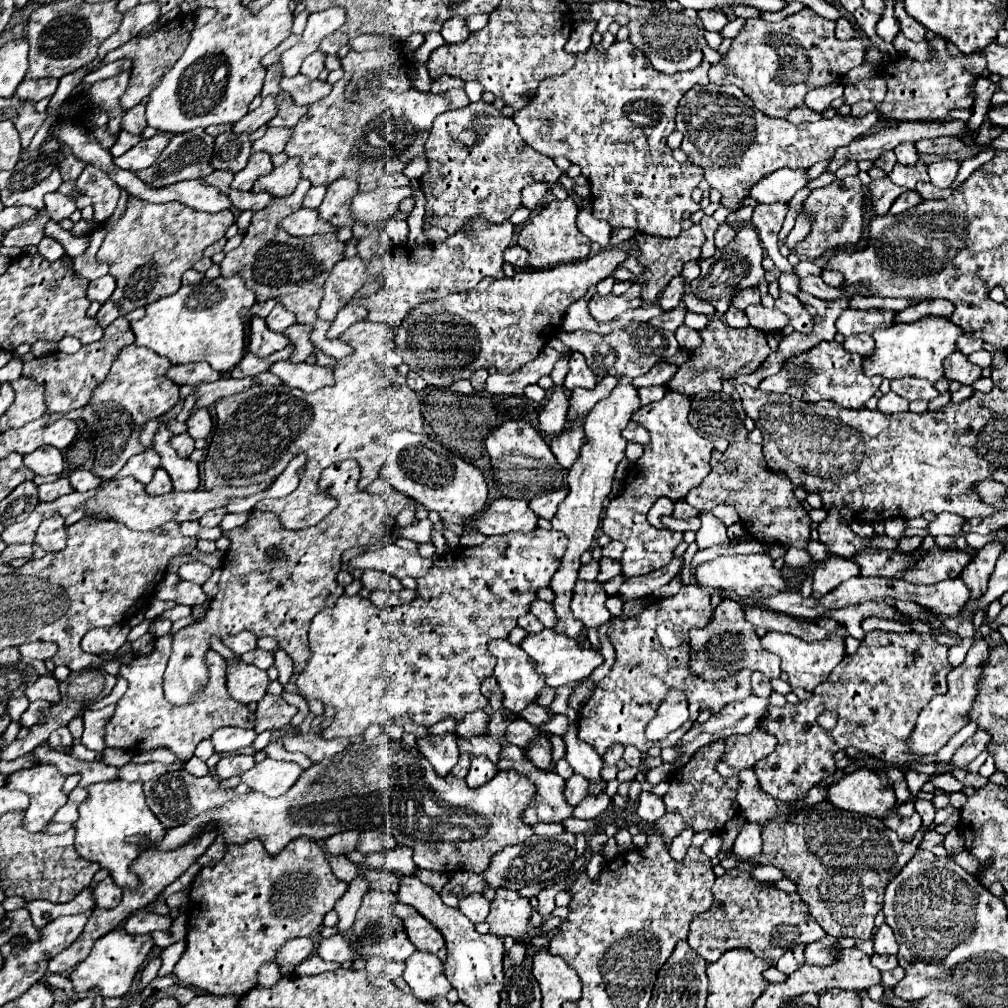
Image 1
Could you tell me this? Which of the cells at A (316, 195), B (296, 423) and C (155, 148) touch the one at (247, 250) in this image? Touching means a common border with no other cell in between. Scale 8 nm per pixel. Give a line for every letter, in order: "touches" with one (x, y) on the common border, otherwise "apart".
A: touches (305, 196)
B: touches (350, 353)
C: apart

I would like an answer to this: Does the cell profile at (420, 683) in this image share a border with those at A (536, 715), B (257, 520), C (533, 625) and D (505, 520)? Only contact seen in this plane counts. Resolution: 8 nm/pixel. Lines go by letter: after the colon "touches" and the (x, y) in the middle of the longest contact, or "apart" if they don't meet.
A: apart
B: touches (309, 628)
C: touches (520, 617)
D: touches (513, 532)

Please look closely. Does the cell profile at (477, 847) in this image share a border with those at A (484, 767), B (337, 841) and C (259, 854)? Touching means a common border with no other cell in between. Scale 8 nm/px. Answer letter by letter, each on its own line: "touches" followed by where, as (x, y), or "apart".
A: touches (480, 785)
B: touches (342, 831)
C: touches (263, 847)

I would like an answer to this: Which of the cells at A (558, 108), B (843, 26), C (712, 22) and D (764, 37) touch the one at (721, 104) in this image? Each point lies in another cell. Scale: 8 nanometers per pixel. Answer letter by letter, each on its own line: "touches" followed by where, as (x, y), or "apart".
A: touches (681, 98)
B: apart
C: apart
D: touches (748, 98)

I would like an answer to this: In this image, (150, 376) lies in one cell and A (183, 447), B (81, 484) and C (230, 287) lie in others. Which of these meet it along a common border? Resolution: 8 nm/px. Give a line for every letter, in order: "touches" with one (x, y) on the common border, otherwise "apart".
A: apart
B: touches (98, 475)
C: touches (154, 352)

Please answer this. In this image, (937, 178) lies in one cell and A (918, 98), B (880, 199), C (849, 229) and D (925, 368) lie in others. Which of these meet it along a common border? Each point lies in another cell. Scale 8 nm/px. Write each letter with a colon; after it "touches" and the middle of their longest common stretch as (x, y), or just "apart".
A: apart
B: apart
C: apart
D: apart

